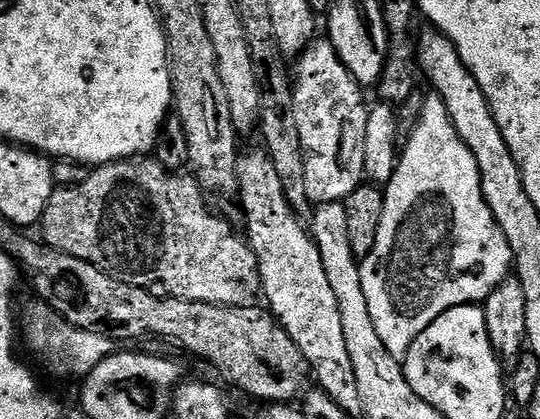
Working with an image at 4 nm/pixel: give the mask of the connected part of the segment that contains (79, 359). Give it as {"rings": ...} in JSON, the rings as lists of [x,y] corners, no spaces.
{"rings":[[[34,302],[21,312],[21,336],[27,339],[31,352],[47,367],[51,376],[88,376],[99,363],[116,351],[116,341],[101,334],[77,329],[47,303]]]}

